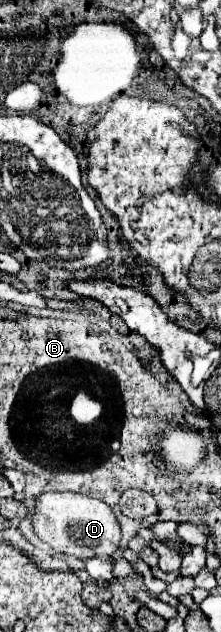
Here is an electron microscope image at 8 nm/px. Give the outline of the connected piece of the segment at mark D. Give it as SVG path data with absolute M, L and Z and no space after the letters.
M42 493L34 505L32 527L36 537L42 543L48 543L56 553L74 555L78 559L110 557L120 547L120 525L112 509L98 499L80 493Z

